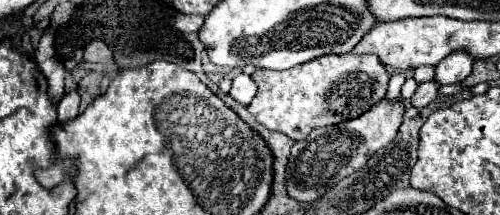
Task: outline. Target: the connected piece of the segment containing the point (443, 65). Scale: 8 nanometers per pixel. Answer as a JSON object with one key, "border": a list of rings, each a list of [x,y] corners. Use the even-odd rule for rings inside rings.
{"border":[[[462,52],[446,56],[434,68],[434,82],[440,84],[440,86],[460,84],[462,80],[466,80],[470,76],[472,62],[474,62],[474,58],[470,58],[468,54],[462,54]]]}

